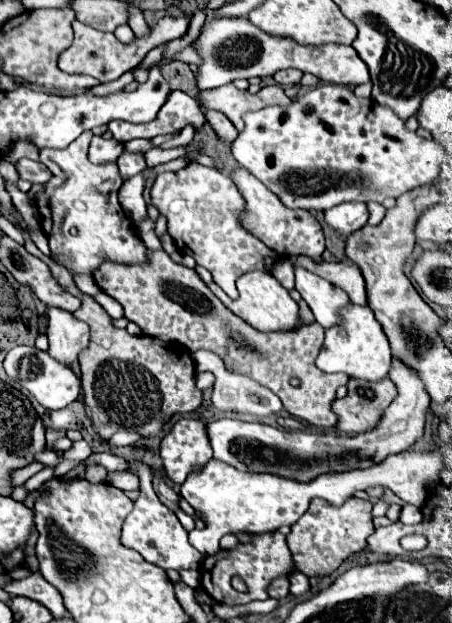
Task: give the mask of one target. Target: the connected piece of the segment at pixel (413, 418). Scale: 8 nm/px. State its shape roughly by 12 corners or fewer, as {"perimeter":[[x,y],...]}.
{"perimeter":[[392,356],[398,396],[356,436],[222,418],[214,458],[310,482],[376,466],[424,434],[430,396]]}

